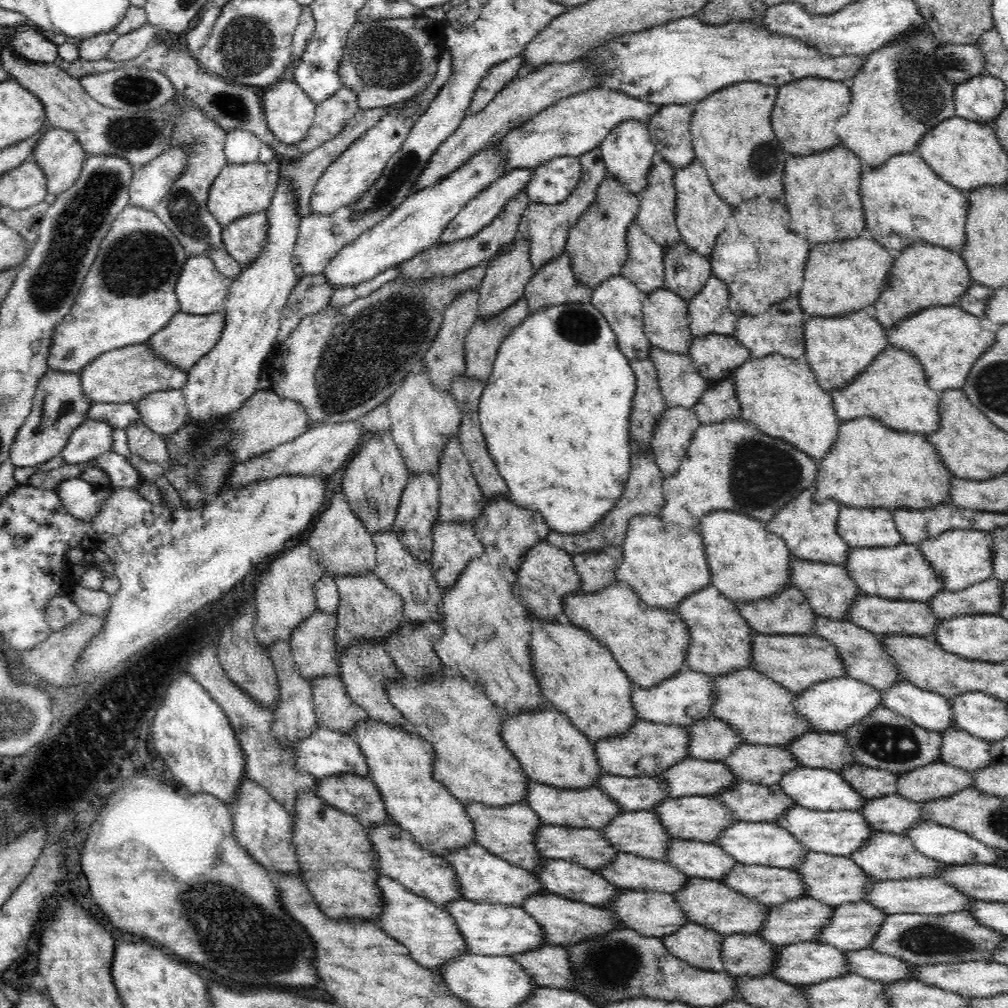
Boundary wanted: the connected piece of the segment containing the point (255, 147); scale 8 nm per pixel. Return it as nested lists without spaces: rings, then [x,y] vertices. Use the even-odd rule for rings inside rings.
[[[232,130],[225,135],[224,150],[227,162],[243,165],[258,161],[261,141],[248,130]]]

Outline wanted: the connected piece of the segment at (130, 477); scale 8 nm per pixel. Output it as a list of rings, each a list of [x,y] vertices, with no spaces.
[[[110,451],[91,460],[93,466],[108,475],[109,487],[133,488],[139,482],[139,472],[131,466],[125,456]]]

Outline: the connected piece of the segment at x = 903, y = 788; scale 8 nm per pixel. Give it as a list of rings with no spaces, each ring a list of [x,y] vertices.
[[[940,760],[896,775],[897,793],[914,802],[949,797],[975,781],[970,770]]]

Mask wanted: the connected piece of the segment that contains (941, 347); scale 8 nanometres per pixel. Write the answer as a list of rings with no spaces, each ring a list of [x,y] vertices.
[[[930,305],[885,331],[890,345],[911,352],[920,361],[927,374],[928,386],[937,392],[962,389],[975,360],[996,344],[995,332],[980,326],[977,316],[955,305]]]

